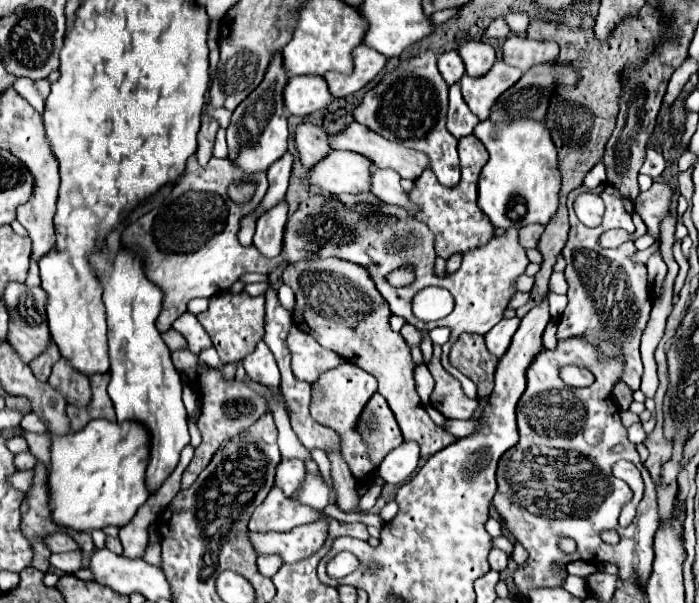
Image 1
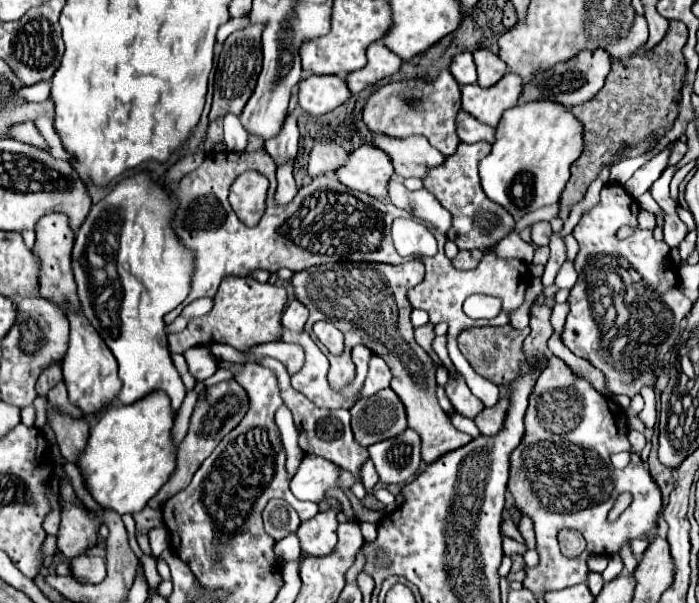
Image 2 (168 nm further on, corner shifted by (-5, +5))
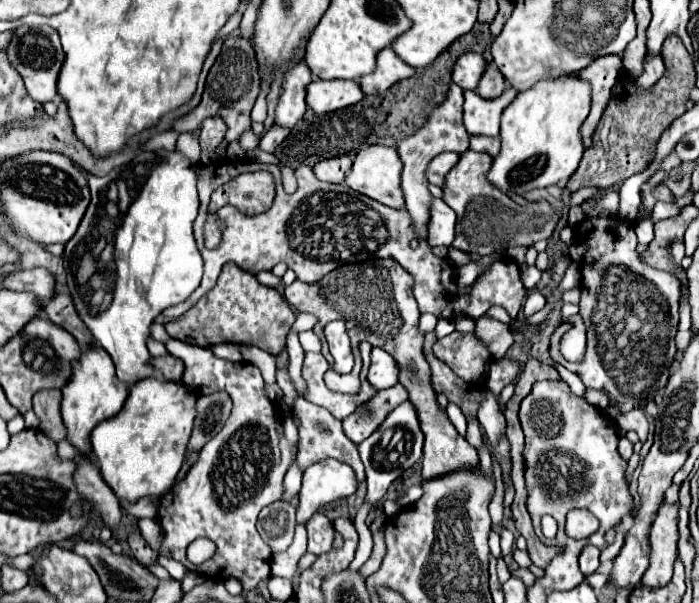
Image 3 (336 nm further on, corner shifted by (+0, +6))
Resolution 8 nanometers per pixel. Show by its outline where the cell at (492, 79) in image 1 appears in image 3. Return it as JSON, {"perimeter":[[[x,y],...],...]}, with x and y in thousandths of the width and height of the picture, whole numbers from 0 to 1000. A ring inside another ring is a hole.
{"perimeter":[[[725,143],[725,149],[705,166],[688,163],[680,149],[665,149],[665,172],[662,172],[662,202],[671,222],[694,222],[694,226],[714,226],[714,196],[717,186],[734,169],[740,149]]]}

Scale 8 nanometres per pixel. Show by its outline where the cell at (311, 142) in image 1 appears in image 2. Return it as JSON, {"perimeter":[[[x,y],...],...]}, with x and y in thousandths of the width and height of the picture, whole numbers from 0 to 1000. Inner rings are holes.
{"perimeter":[[[461,231],[443,250],[441,290],[455,294],[455,290],[464,290],[464,287],[478,287],[495,267],[498,267],[498,254],[484,237],[478,237],[472,231]]]}

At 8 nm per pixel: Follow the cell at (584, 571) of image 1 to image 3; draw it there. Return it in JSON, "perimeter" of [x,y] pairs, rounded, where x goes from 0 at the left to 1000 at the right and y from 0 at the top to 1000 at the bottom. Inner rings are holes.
{"perimeter":[[[845,902],[837,905],[834,915],[831,915],[831,922],[828,922],[828,942],[831,942],[831,949],[837,955],[848,952],[857,942],[857,909],[851,909]]]}

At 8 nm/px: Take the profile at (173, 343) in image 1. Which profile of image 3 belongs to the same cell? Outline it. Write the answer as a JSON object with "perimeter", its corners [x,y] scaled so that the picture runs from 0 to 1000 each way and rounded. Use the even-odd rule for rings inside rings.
{"perimeter":[[[325,434],[313,454],[308,478],[256,531],[236,537],[236,544],[245,561],[268,570],[302,577],[313,567],[342,567],[368,574],[396,590],[408,577],[408,557],[416,547],[419,534],[422,521],[416,507],[393,478],[371,471],[359,451],[345,448],[333,434]]]}

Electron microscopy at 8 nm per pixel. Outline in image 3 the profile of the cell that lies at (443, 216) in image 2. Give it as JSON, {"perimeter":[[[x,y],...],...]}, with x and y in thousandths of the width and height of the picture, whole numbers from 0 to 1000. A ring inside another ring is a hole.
{"perimeter":[[[617,328],[611,398],[628,401],[634,408],[645,408],[651,395],[651,365],[654,365],[651,352],[631,328]]]}

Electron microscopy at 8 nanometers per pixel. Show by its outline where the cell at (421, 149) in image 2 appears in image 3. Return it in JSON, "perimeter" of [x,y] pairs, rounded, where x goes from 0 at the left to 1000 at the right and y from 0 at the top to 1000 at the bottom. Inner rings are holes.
{"perimeter":[[[634,252],[634,255],[622,259],[611,275],[611,299],[622,308],[634,308],[634,295],[637,295],[639,282],[645,282],[654,265],[657,265],[657,255],[651,255],[651,252]]]}

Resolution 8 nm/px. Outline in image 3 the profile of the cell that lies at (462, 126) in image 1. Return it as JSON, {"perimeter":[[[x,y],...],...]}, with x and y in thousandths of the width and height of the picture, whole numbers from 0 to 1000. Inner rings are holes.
{"perimeter":[[[674,226],[674,232],[671,232],[674,249],[697,252],[700,259],[708,259],[714,252],[714,242],[717,242],[717,232],[702,229],[702,226]]]}

